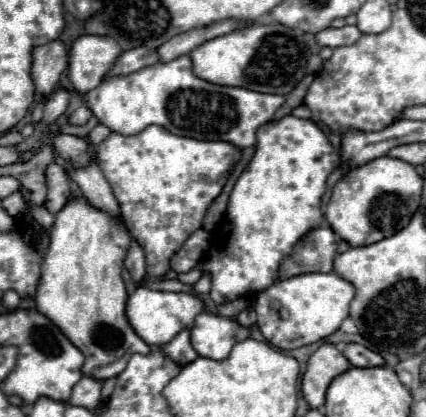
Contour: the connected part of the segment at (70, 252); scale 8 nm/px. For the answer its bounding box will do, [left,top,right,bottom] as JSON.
[36,201,150,381]

